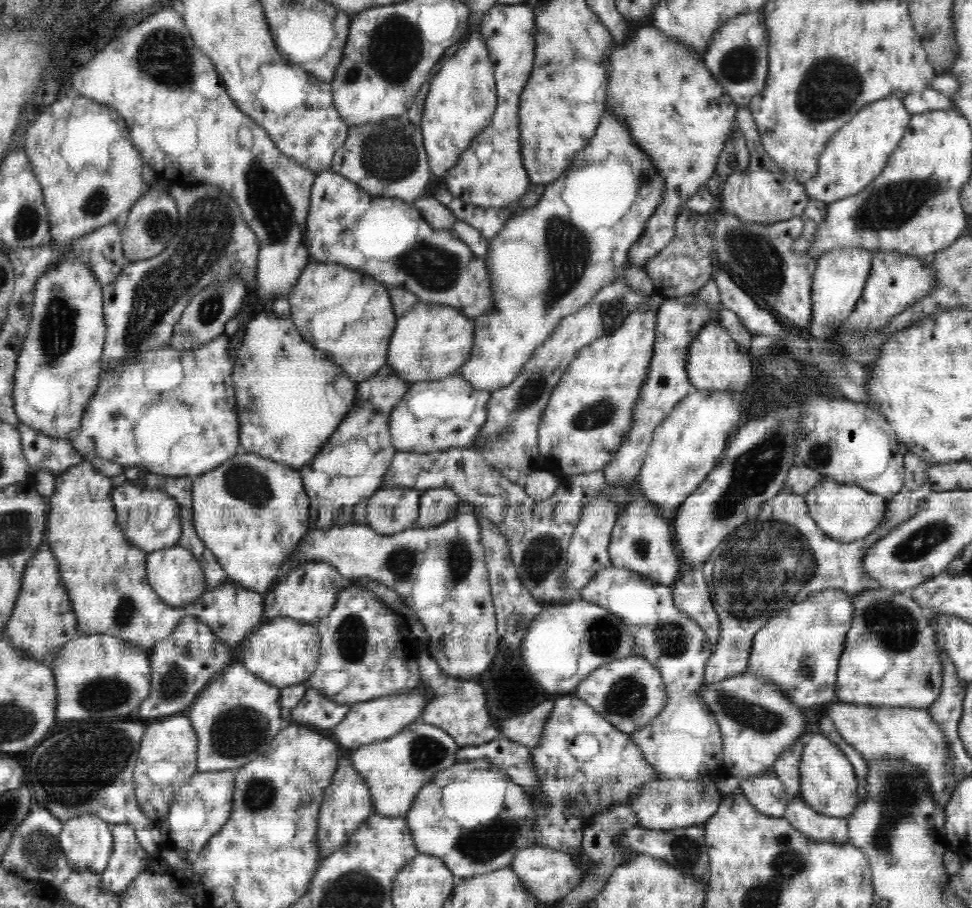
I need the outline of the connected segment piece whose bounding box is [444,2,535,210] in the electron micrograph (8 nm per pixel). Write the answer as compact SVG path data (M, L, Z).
M497 2L484 14L480 24L471 31L478 31L480 36L484 37L488 56L494 65L497 107L491 123L476 135L468 150L460 155L456 166L446 173L445 182L452 196L462 199L466 204L512 210L510 204L516 209L518 200L522 200L528 188L533 187L522 163L518 129L520 95L530 78L535 56L535 15L532 4Z

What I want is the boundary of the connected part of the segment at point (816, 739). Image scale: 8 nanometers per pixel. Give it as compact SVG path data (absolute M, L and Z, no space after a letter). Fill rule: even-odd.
M820 732L809 733L805 740L799 769L798 798L804 799L814 811L823 815L848 817L852 814L858 804L858 781L850 759L838 745Z

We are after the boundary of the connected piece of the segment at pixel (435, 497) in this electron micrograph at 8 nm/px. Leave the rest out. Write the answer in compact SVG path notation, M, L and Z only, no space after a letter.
M426 489L420 498L419 516L415 526L432 528L444 524L446 520L452 520L460 503L461 499L451 489Z

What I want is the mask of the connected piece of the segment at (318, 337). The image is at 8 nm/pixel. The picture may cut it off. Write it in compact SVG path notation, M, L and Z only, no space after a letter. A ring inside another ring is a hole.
M338 263L309 264L286 296L290 303L288 318L293 320L305 341L314 345L314 348L328 352L334 364L345 371L348 379L360 384L387 365L388 344L399 319L394 315L389 289L374 277Z

